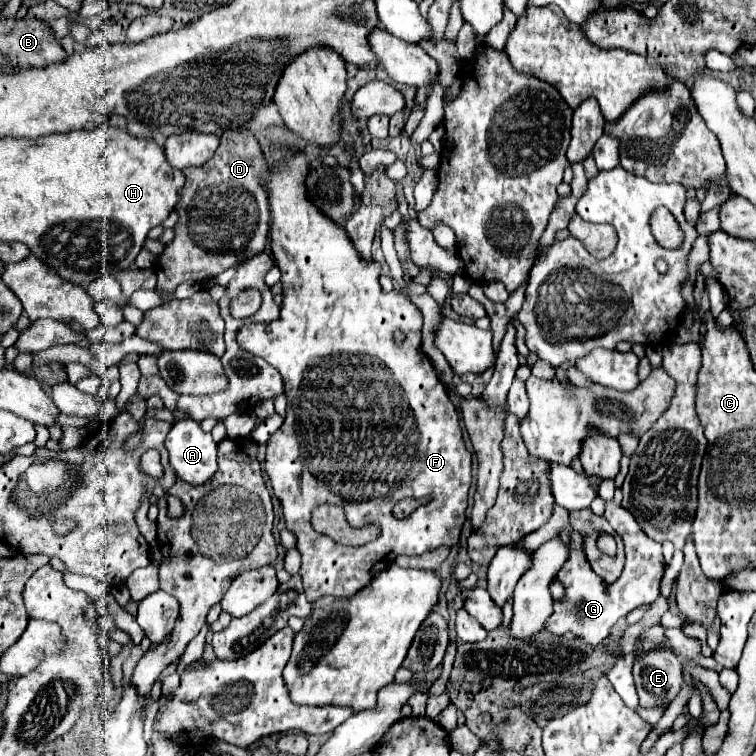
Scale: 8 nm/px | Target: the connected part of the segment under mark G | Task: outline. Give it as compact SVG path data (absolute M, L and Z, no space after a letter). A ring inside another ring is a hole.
M607 502L603 518L611 524L611 528L621 536L627 552L625 570L619 580L615 580L611 586L603 584L603 588L589 588L589 580L577 580L577 560L575 552L571 552L571 558L567 560L565 568L557 574L565 588L563 602L553 602L553 616L547 618L545 630L549 630L555 636L573 634L575 638L585 640L589 646L597 648L603 638L607 638L609 630L615 626L615 622L623 616L627 616L631 610L635 610L641 604L649 604L659 596L659 582L665 572L665 560L661 544L649 540L637 520L633 520L633 514L629 514L625 508L615 506L613 502Z

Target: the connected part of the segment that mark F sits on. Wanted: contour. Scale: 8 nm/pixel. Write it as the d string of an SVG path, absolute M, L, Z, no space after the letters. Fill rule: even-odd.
M295 154L295 156L281 158L281 160L275 160L275 162L267 164L267 176L265 176L265 184L263 186L265 186L265 190L269 194L269 210L271 210L271 230L269 230L271 232L271 256L277 262L277 268L281 270L281 286L283 286L281 318L274 320L273 324L250 324L244 326L237 332L237 342L247 352L263 358L275 370L279 370L279 374L283 378L285 396L287 396L287 414L285 414L285 422L283 422L281 430L277 430L267 442L265 472L271 478L273 494L281 502L285 526L297 538L295 548L299 550L299 554L303 558L299 576L303 578L305 594L307 594L309 602L313 604L321 596L351 596L351 594L357 594L359 590L363 590L375 578L375 574L379 574L383 568L393 564L399 554L423 554L423 552L429 552L433 548L455 546L459 542L459 534L461 534L461 528L463 528L463 522L465 522L467 492L469 492L469 484L471 484L471 454L467 452L467 446L463 442L463 432L461 432L461 424L459 424L459 412L457 412L455 404L451 402L451 398L447 396L445 384L439 380L429 356L425 356L421 352L423 316L421 316L419 308L413 306L411 302L407 302L407 298L403 294L399 294L399 292L391 292L389 294L389 292L381 290L381 284L379 284L381 264L375 262L375 260L363 260L361 256L357 256L359 252L355 250L353 242L349 240L347 230L341 224L329 220L329 216L325 216L307 198L307 186L305 186L307 174L309 174L309 162L307 162L305 154ZM395 330L401 330L407 336L401 346L395 346L395 342L393 342L393 332ZM401 498L415 498L415 500L427 498L429 502L425 506L419 506L415 510L415 514L411 514L409 518L397 520L397 518L391 516L391 508ZM319 504L337 504L337 506L341 506L343 512L345 512L345 520L349 522L351 528L363 528L367 524L377 524L381 528L381 536L375 542L369 542L365 546L355 546L355 548L341 546L333 538L323 536L323 534L313 530L309 520L311 520L313 508L319 506Z

